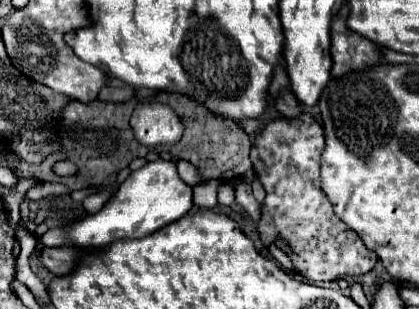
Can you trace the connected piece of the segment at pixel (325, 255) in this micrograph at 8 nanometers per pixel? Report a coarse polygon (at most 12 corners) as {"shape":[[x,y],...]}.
{"shape":[[269,122],[251,148],[257,232],[293,272],[333,282],[377,254],[321,192],[323,128]]}

